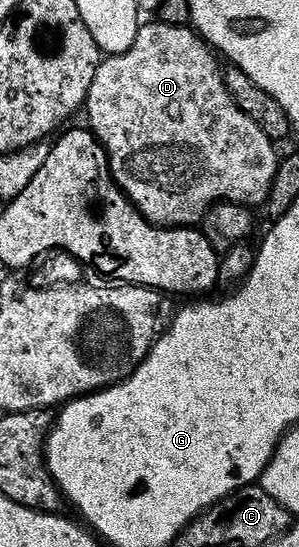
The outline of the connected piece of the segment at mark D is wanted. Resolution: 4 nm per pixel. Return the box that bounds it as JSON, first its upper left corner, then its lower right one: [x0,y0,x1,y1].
[84,20,280,226]

